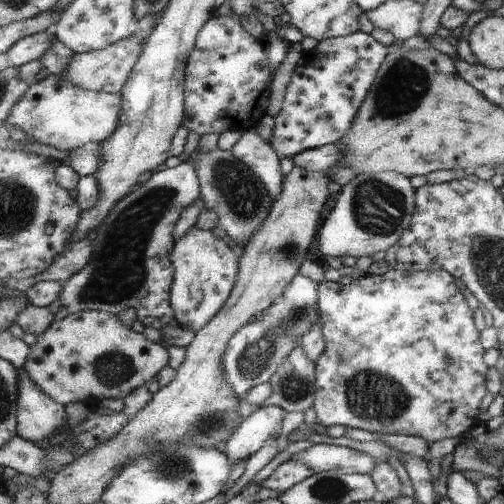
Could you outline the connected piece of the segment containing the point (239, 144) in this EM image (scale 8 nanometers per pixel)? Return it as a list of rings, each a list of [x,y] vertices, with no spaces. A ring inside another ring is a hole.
[[[249,128],[243,132],[242,137],[236,142],[231,151],[238,160],[249,166],[251,171],[261,180],[273,202],[277,201],[282,194],[286,176],[282,172],[281,159],[272,148],[272,145],[265,142],[253,128]]]

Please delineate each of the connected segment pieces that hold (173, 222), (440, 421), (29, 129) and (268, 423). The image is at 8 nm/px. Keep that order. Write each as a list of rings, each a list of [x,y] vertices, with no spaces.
[[[188,160],[181,162],[175,168],[164,168],[161,172],[153,172],[146,183],[137,184],[133,192],[116,205],[99,227],[98,236],[92,240],[93,247],[96,248],[92,261],[81,273],[74,275],[64,284],[60,296],[61,306],[68,314],[95,310],[117,315],[133,308],[138,311],[138,320],[145,328],[151,327],[160,332],[167,324],[181,327],[175,311],[172,310],[172,285],[176,271],[171,256],[177,242],[173,239],[172,233],[184,211],[201,198],[202,189],[195,163]]]
[[[390,269],[381,276],[366,275],[361,279],[354,280],[347,286],[342,286],[335,281],[323,280],[320,283],[320,298],[318,303],[320,322],[324,330],[326,350],[324,356],[316,363],[316,404],[314,410],[318,422],[326,428],[342,425],[377,433],[379,435],[399,434],[411,437],[420,437],[429,443],[439,442],[445,438],[455,438],[463,436],[471,428],[482,423],[481,404],[487,394],[485,388],[485,374],[487,374],[487,364],[485,364],[485,348],[481,346],[479,340],[479,330],[473,320],[473,312],[463,296],[463,292],[457,288],[457,280],[444,269],[433,269],[428,271],[401,271]]]
[[[48,74],[43,80],[39,80],[30,86],[25,96],[14,107],[4,128],[8,125],[14,125],[21,128],[26,135],[32,135],[41,143],[69,152],[72,149],[79,149],[91,143],[101,144],[111,138],[121,126],[120,118],[123,116],[123,111],[124,103],[120,93],[99,93],[87,91],[80,87],[71,87],[64,82],[61,75]]]
[[[266,405],[261,407],[236,429],[232,438],[226,442],[226,456],[234,465],[243,458],[249,459],[253,453],[259,452],[265,442],[275,439],[283,432],[287,412],[278,405]]]

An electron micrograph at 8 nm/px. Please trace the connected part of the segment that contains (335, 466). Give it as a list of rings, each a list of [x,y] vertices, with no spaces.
[[[327,444],[314,445],[294,454],[290,459],[292,462],[304,463],[304,466],[311,467],[316,474],[337,471],[345,475],[372,475],[376,469],[375,458],[343,446]]]

